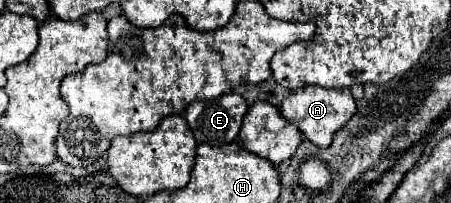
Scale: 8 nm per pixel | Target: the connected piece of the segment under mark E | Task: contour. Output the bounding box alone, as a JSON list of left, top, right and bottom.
[184,92,246,144]

